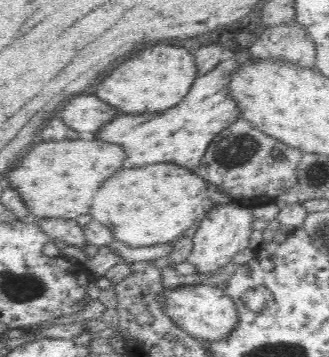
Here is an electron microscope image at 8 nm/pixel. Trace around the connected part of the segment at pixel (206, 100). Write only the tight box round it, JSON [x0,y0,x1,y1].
[98,52,252,170]

